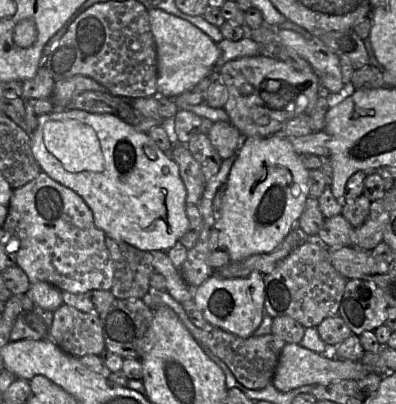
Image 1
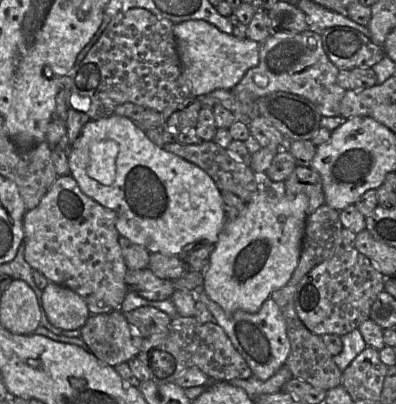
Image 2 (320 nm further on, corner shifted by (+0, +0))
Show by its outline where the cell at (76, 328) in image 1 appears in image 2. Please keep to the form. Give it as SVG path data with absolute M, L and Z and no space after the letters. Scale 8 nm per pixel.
M119 310L90 313L80 337L93 355L113 367L136 357L144 340Z

